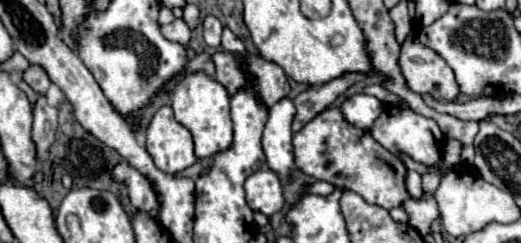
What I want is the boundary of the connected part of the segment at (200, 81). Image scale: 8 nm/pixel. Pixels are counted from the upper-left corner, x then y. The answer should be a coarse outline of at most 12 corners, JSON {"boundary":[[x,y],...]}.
{"boundary":[[204,73],[180,79],[176,121],[198,159],[232,145],[230,97]]}

